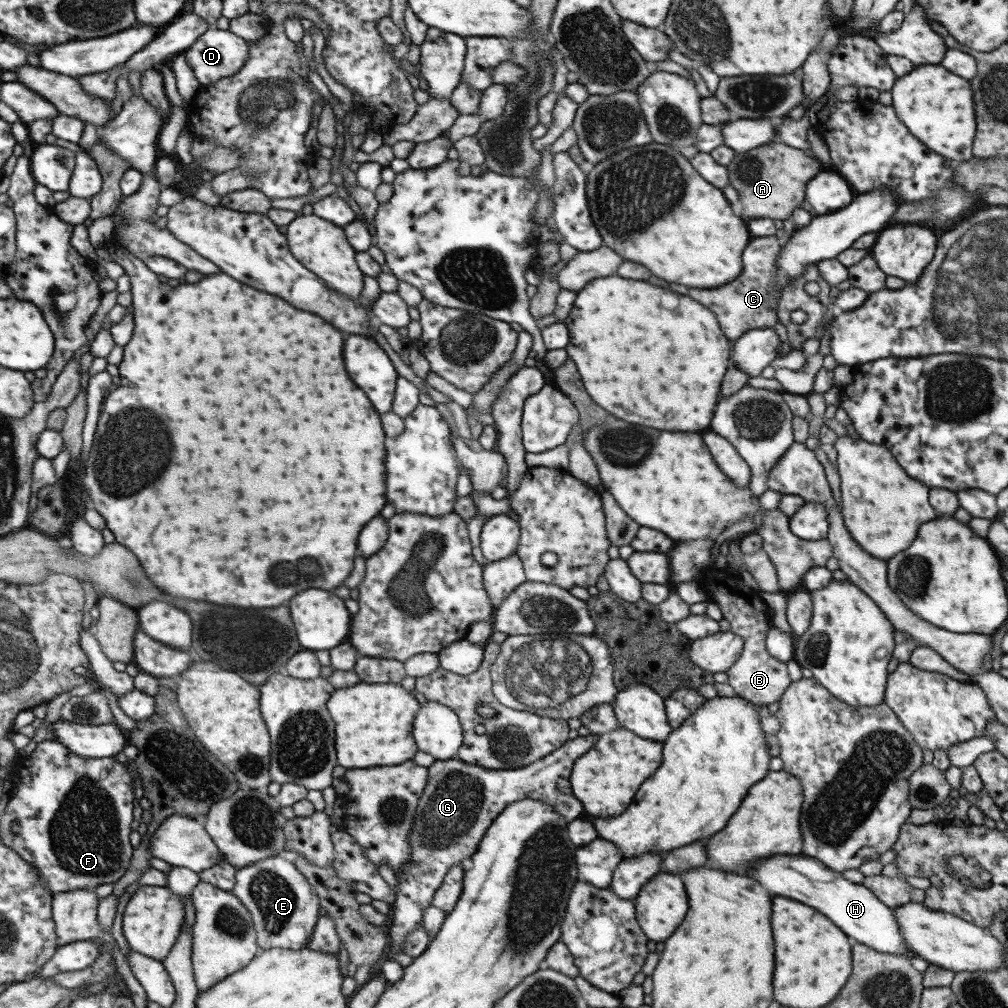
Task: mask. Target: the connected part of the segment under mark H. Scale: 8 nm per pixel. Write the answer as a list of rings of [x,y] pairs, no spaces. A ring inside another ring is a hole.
[[[778,854],[774,858],[754,862],[752,868],[748,870],[748,876],[756,878],[762,886],[766,886],[770,892],[778,896],[794,898],[806,906],[816,908],[818,912],[828,916],[844,934],[854,936],[854,940],[870,946],[879,953],[913,955],[901,937],[894,907],[886,906],[869,888],[846,880],[842,873],[830,870],[822,861],[804,854],[798,856]],[[798,864],[804,864],[804,868]]]

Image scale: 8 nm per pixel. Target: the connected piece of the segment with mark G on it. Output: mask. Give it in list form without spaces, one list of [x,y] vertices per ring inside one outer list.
[[[578,735],[548,756],[512,770],[490,770],[458,758],[435,760],[428,767],[428,784],[419,798],[414,824],[409,832],[412,862],[395,874],[398,884],[389,932],[390,954],[384,960],[393,960],[393,956],[403,950],[409,932],[423,922],[424,909],[431,904],[450,867],[475,854],[486,830],[510,803],[522,799],[539,800],[554,807],[568,823],[584,812],[582,802],[578,802],[570,790],[570,772],[574,760],[596,744],[596,738],[597,735]]]

